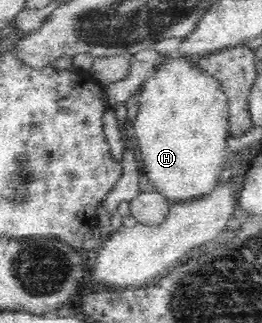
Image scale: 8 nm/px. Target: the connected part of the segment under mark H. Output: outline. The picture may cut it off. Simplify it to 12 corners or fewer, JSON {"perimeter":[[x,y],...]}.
{"perimeter":[[173,54],[142,85],[142,174],[170,204],[226,176],[220,84]]}

